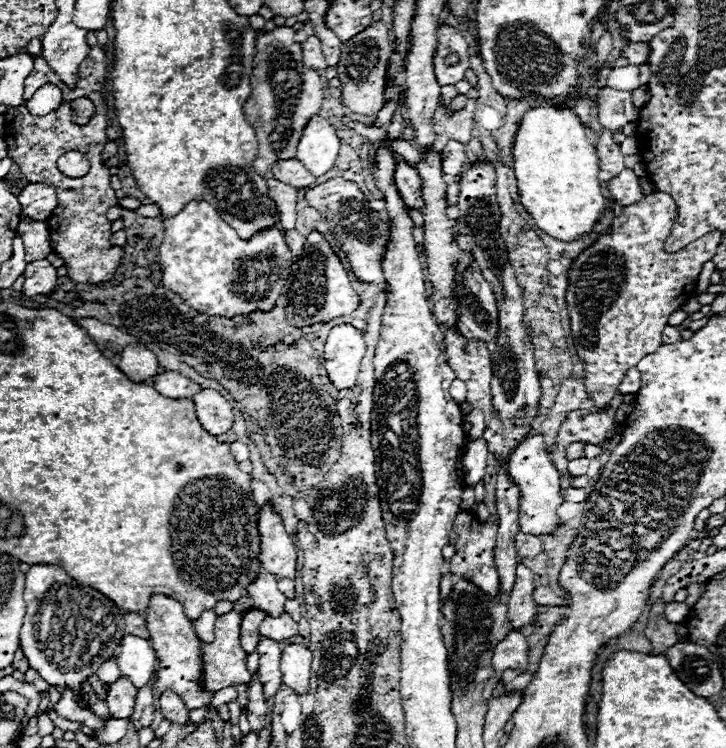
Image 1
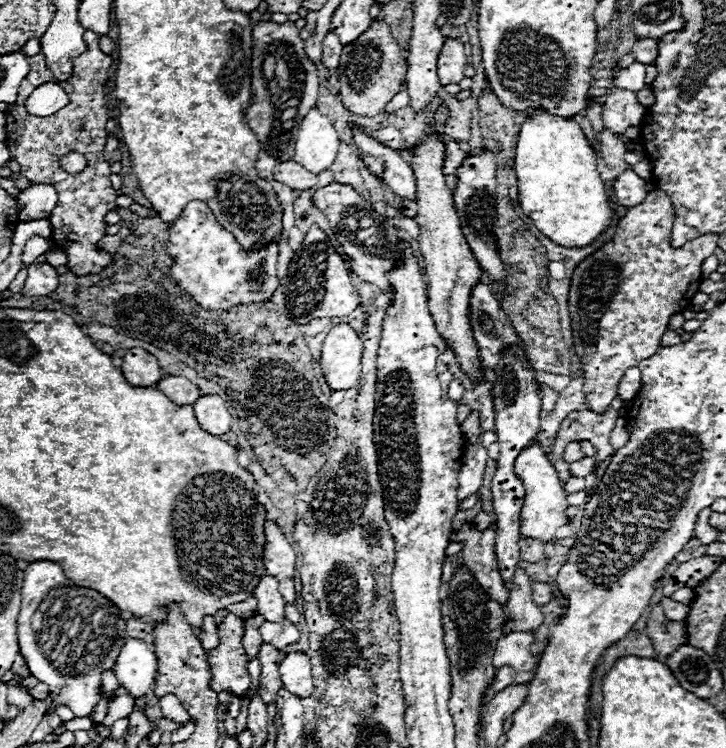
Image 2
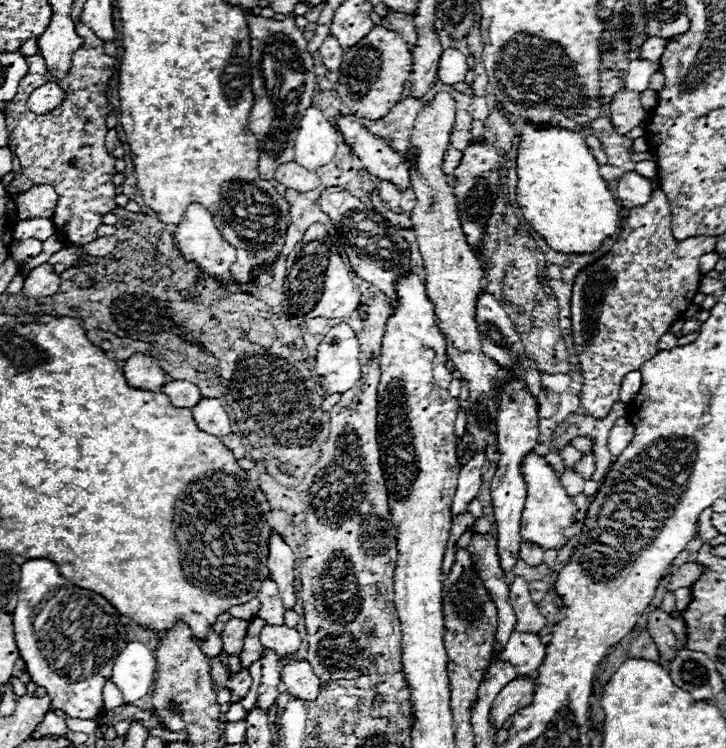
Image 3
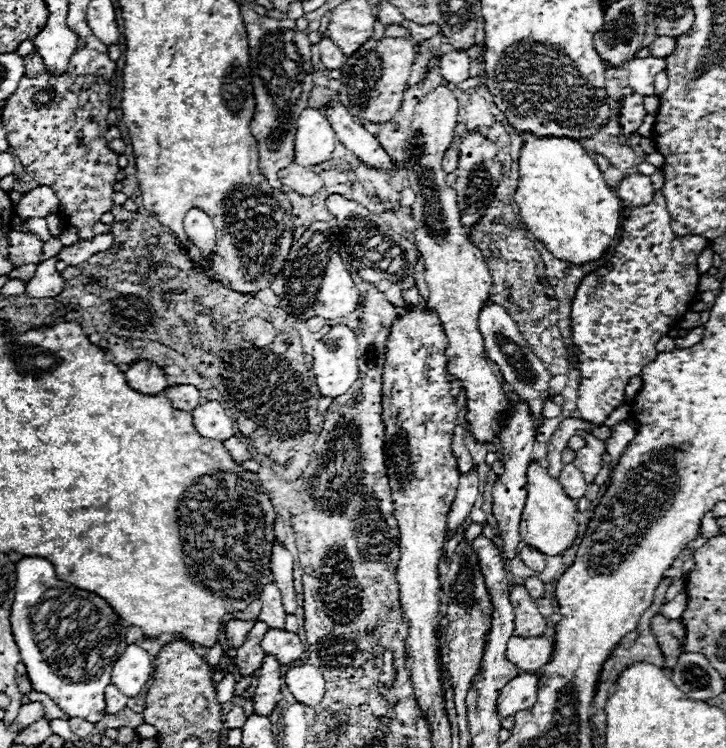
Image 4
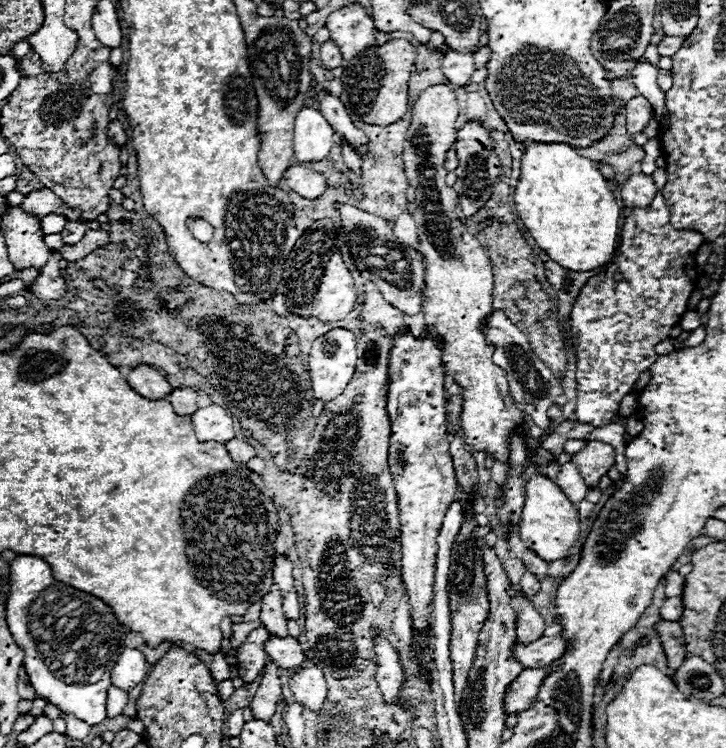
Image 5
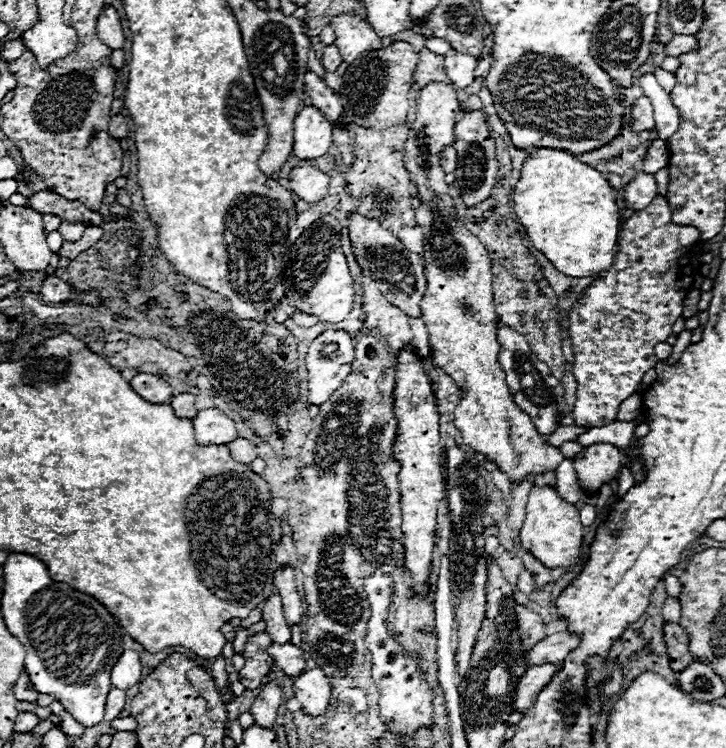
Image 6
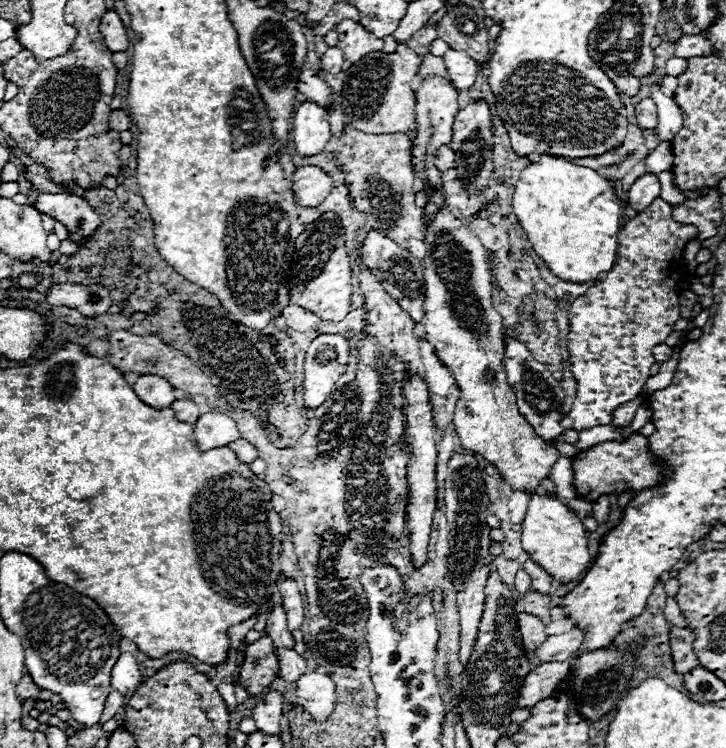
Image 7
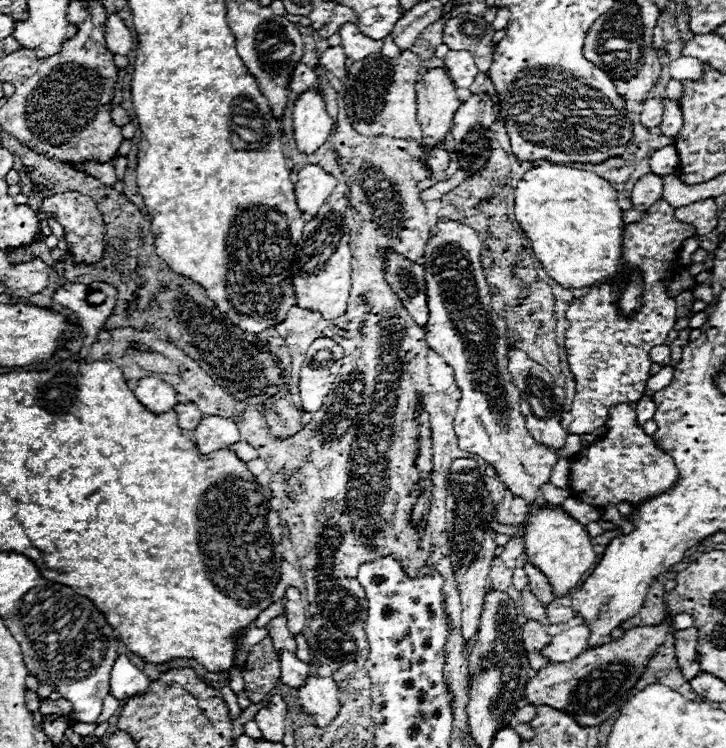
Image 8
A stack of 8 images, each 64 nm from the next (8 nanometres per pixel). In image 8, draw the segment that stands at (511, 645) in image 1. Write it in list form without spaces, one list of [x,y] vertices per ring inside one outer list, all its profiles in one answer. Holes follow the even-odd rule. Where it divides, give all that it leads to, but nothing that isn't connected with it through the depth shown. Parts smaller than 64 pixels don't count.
[[[574,626],[558,636],[552,636],[552,640],[544,646],[542,656],[550,662],[570,662],[588,648],[588,636],[588,626]]]

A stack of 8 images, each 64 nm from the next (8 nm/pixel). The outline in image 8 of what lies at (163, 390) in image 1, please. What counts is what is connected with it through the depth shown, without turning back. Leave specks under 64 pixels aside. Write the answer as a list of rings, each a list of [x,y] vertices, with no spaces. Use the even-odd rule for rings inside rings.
[[[194,402],[190,404],[176,404],[174,412],[178,414],[178,426],[186,428],[186,430],[194,430],[196,424],[200,424],[202,414],[198,410],[198,406]]]

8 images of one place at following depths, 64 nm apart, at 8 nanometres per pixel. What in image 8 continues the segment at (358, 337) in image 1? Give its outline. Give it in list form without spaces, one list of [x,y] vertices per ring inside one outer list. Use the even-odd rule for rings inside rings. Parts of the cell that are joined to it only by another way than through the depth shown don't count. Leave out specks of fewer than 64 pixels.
[[[328,336],[316,338],[304,358],[304,366],[300,370],[300,400],[302,410],[316,412],[324,396],[330,392],[334,378],[342,366],[342,346]]]

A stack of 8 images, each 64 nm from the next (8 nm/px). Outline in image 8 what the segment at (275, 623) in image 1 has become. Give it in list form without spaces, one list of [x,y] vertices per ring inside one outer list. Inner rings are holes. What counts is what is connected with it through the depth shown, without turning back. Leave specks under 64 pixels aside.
[[[280,650],[280,664],[282,664],[282,682],[292,688],[300,688],[304,684],[304,678],[310,674],[310,666],[302,662],[294,652]]]

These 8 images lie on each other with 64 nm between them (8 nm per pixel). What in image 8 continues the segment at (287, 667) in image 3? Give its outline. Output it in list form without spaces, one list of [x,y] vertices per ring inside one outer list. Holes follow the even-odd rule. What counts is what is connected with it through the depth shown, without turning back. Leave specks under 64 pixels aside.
[[[310,674],[306,682],[298,688],[298,698],[300,706],[304,708],[306,714],[314,718],[316,726],[328,726],[336,718],[336,712],[340,710],[338,686],[332,678]]]

